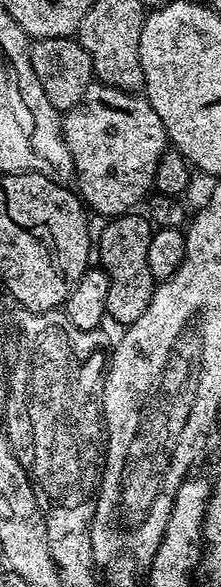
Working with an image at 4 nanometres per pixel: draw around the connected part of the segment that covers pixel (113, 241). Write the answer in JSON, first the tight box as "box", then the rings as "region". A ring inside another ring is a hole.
{"box":[95,211,155,327],"region":[[[130,211],[121,217],[114,217],[104,222],[101,234],[95,237],[95,257],[100,268],[109,276],[107,287],[107,303],[105,311],[118,326],[128,327],[147,311],[153,298],[155,282],[151,275],[151,267],[147,267],[147,250],[151,248],[151,239],[155,226],[148,216],[140,212]]]}

